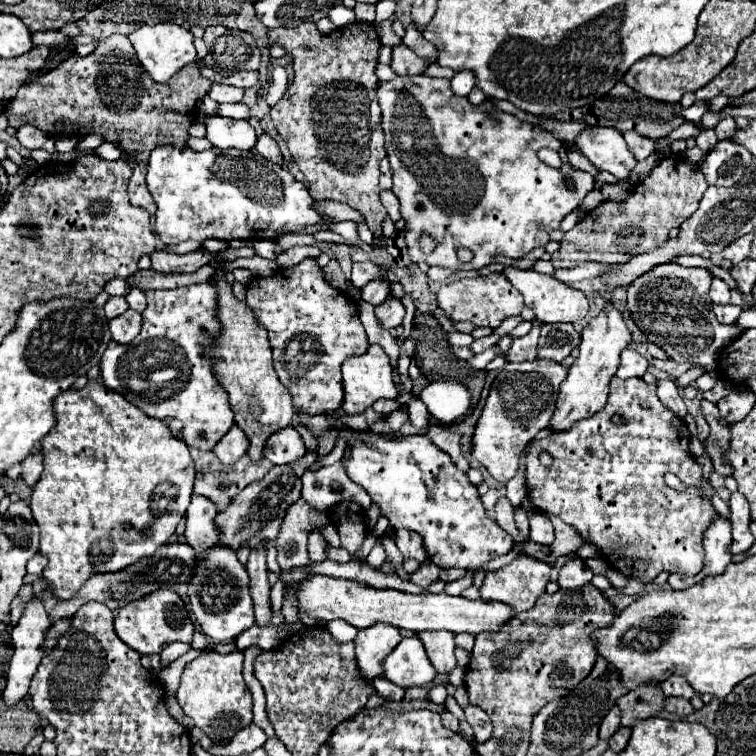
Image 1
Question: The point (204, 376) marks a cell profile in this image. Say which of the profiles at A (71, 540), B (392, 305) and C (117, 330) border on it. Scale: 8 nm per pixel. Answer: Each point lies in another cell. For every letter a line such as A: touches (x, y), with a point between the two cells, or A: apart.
A: touches (145, 412)
B: apart
C: touches (135, 337)

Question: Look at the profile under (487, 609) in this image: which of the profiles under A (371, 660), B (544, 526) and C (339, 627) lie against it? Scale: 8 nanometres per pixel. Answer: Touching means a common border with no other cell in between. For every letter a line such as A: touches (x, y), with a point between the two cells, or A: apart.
A: touches (382, 622)
B: apart
C: touches (345, 622)

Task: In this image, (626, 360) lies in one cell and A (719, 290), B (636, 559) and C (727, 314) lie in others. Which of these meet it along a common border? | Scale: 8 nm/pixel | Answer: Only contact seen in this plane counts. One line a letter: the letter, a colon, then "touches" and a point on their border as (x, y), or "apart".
A: apart
B: touches (627, 378)
C: apart

